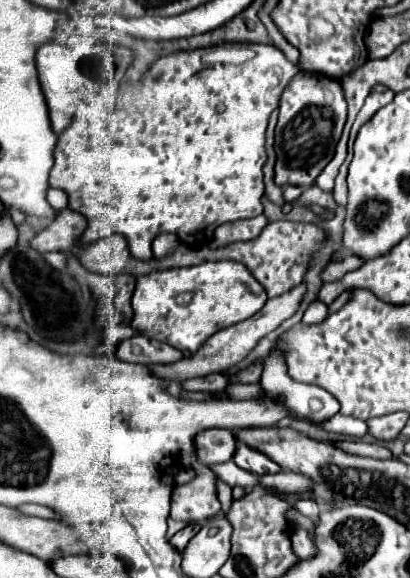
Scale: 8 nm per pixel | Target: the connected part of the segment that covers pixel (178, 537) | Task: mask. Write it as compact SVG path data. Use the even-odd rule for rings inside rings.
M190 524L190 526L186 526L184 530L180 530L180 532L176 532L172 538L170 538L170 544L178 550L178 552L182 552L184 548L186 548L186 544L188 544L188 540L196 534L200 530L200 524Z

